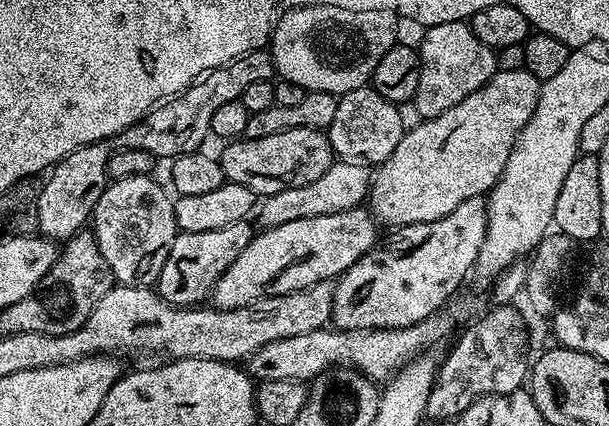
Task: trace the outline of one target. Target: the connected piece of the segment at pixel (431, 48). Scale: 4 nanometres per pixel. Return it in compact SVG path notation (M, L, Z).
M454 21L432 25L426 30L423 42L418 42L419 78L413 106L420 118L436 117L449 107L457 107L461 99L469 99L473 91L485 87L497 71L496 50L485 47L472 31L467 21Z

